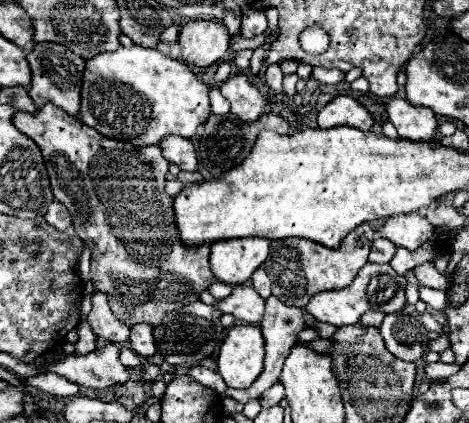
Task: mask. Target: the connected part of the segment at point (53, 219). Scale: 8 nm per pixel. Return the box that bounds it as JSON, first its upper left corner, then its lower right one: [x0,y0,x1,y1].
[46,200,72,230]

